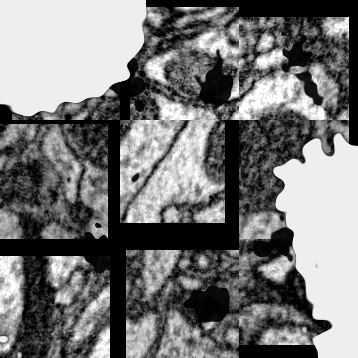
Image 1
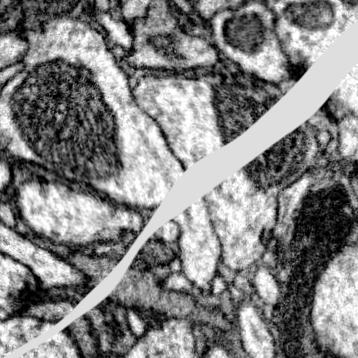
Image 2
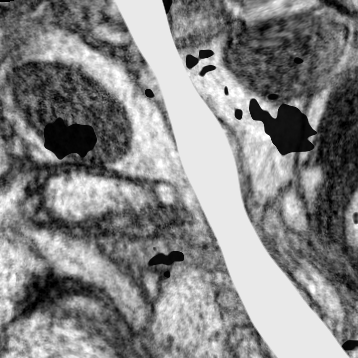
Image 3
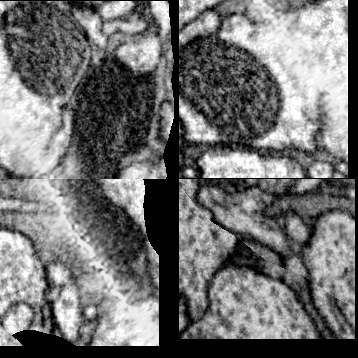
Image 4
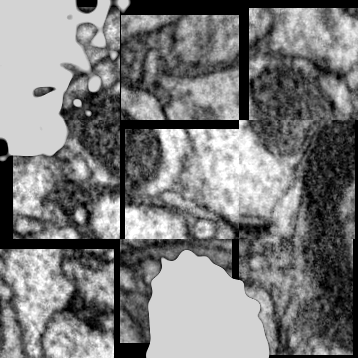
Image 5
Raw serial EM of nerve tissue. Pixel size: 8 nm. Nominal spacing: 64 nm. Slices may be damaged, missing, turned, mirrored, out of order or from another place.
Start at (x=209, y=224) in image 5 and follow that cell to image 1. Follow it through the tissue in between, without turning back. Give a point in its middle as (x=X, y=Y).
(x=172, y=218)

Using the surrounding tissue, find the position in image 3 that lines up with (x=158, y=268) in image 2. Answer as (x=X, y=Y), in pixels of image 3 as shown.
(x=164, y=231)

